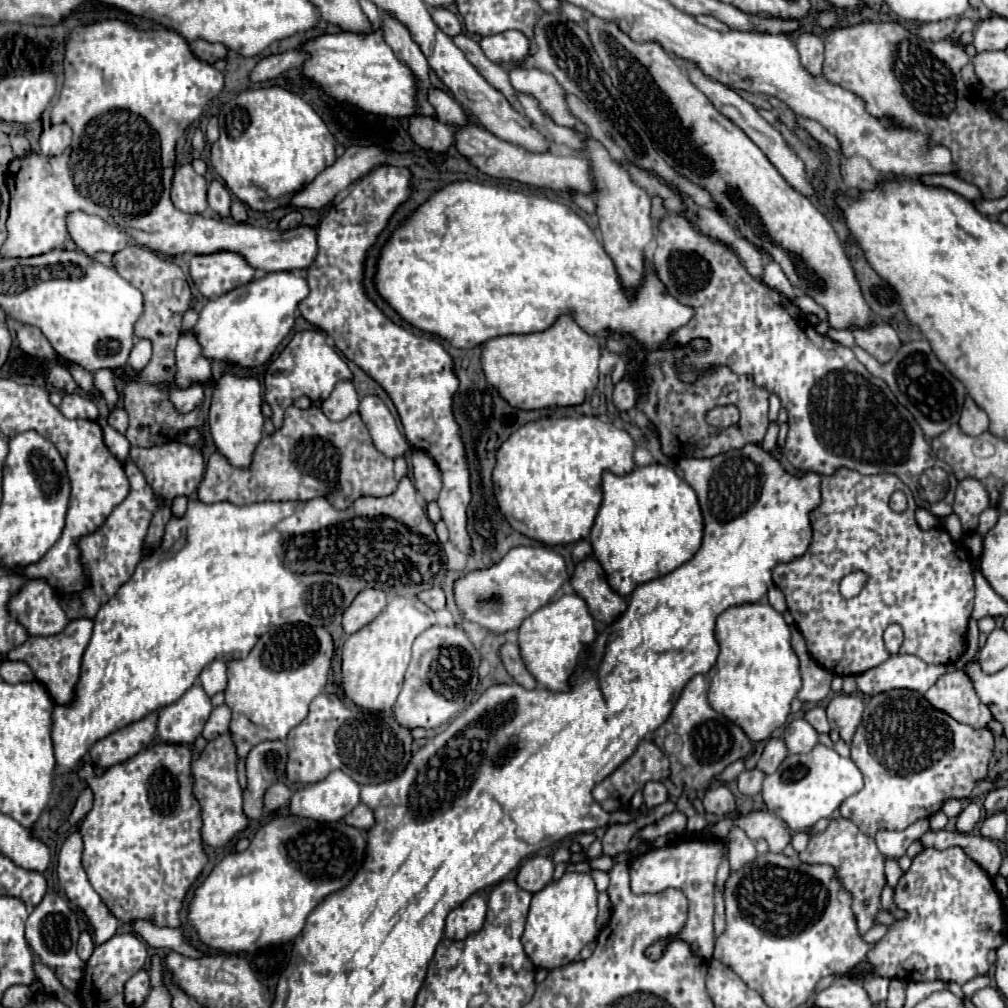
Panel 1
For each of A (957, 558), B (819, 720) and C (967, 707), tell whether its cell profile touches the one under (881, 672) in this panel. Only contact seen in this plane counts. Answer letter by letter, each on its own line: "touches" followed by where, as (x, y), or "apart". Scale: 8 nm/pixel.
A: touches (924, 660)
B: apart
C: touches (937, 677)

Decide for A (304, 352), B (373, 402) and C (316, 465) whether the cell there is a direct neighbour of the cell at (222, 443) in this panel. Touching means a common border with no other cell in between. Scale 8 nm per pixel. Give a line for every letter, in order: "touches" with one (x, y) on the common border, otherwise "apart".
A: touches (262, 391)
B: apart
C: touches (236, 466)

